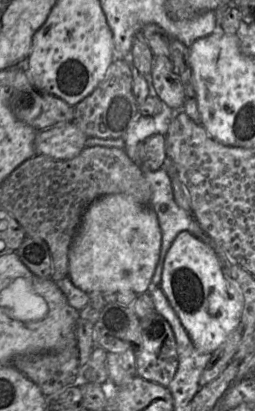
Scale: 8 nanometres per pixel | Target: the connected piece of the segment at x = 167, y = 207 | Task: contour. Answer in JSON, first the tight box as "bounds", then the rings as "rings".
{"bounds":[144,169,204,290],"rings":[[[166,169],[144,171],[144,175],[152,190],[149,206],[156,213],[162,233],[160,256],[151,280],[151,290],[152,287],[160,285],[165,256],[176,236],[181,231],[188,231],[202,240],[204,231],[193,215],[179,207],[175,202],[172,182]]]}

